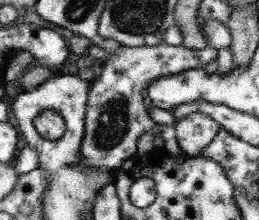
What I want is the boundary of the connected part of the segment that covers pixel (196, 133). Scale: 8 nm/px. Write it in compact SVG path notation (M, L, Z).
M194 111L175 121L171 134L176 136L178 146L184 154L199 156L201 151L215 139L219 129L221 126L217 120L206 113Z

